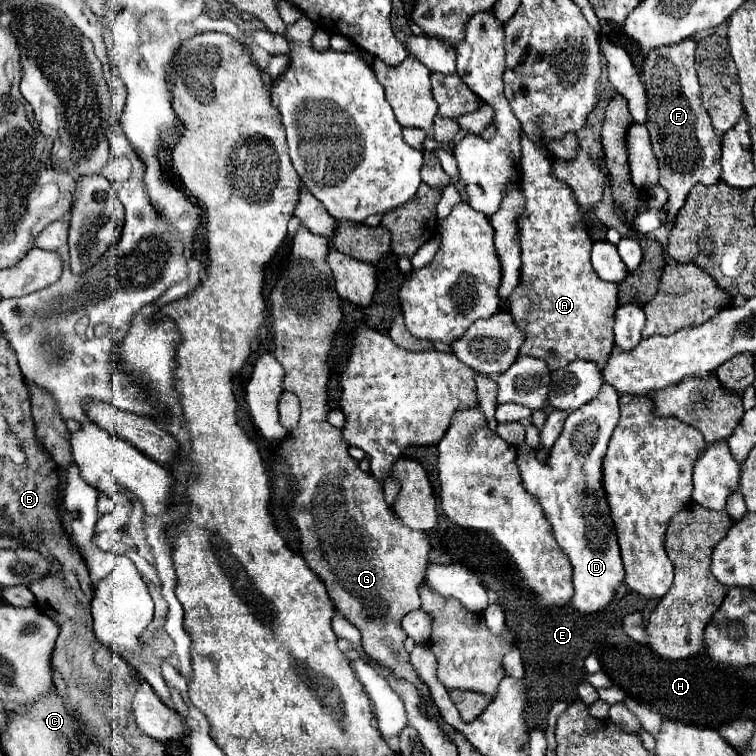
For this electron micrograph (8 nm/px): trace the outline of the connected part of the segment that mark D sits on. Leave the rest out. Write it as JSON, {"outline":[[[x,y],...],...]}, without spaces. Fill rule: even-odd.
{"outline":[[[604,385],[590,403],[568,415],[564,431],[552,445],[548,461],[544,463],[544,471],[540,471],[540,461],[534,459],[536,465],[532,465],[530,455],[518,455],[524,487],[528,493],[538,497],[554,529],[558,545],[574,567],[572,607],[580,613],[596,613],[598,609],[606,607],[608,597],[624,581],[618,539],[604,497],[600,471],[602,457],[606,453],[610,435],[618,425],[618,419],[618,393],[614,393],[612,385]],[[602,405],[606,405],[606,409]]]}

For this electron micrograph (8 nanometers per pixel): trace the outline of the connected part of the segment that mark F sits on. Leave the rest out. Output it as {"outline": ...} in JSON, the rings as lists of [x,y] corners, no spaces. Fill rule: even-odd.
{"outline":[[[684,39],[676,45],[652,49],[644,61],[644,85],[648,93],[648,131],[652,149],[660,163],[660,185],[670,193],[668,219],[674,221],[690,189],[698,183],[714,185],[720,179],[720,137],[702,107],[700,87],[694,65],[696,39]]]}

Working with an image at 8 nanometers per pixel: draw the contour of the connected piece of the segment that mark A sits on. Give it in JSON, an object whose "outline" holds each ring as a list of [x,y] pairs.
{"outline":[[[520,133],[522,145],[522,189],[526,195],[526,207],[518,221],[520,225],[520,245],[522,245],[522,269],[520,269],[520,285],[508,297],[510,313],[514,319],[524,327],[526,341],[520,349],[520,355],[540,357],[548,363],[550,369],[566,367],[574,359],[588,359],[594,361],[600,369],[604,367],[612,347],[612,321],[614,311],[618,307],[618,289],[614,283],[602,281],[590,263],[590,249],[592,241],[584,229],[580,207],[572,195],[572,189],[562,181],[556,181],[550,175],[550,157],[548,149],[528,141]]]}

